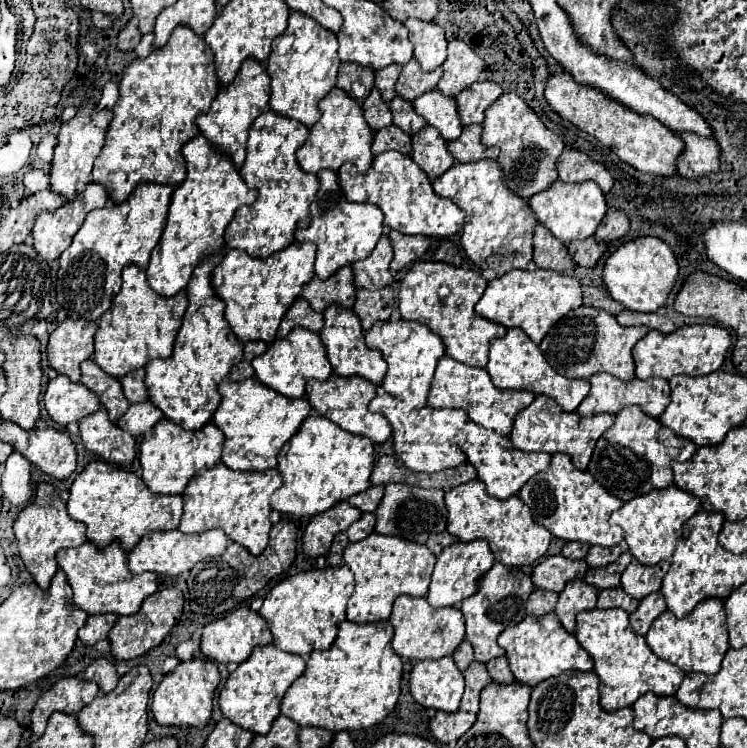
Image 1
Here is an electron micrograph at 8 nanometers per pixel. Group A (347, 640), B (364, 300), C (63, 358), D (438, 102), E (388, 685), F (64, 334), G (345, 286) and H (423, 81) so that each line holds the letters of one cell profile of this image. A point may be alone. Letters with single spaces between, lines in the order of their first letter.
A E
B
C F
D
G
H

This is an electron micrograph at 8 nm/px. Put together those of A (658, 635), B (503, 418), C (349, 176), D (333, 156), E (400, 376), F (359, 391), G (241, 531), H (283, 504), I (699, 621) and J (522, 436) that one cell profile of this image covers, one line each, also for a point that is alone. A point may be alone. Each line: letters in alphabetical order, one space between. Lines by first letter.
A I
B
C
D
E
F
G
H
J

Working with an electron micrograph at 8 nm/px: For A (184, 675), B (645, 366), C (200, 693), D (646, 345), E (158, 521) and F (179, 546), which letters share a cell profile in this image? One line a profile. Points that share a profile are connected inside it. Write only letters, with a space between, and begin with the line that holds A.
A C
B D
E
F

